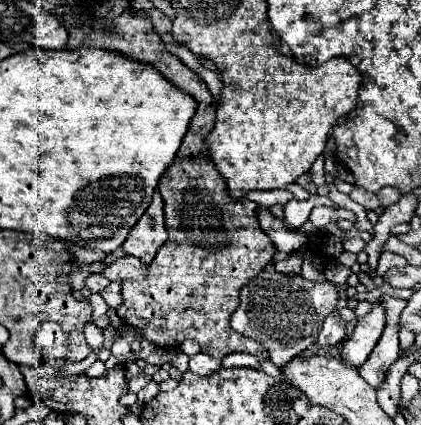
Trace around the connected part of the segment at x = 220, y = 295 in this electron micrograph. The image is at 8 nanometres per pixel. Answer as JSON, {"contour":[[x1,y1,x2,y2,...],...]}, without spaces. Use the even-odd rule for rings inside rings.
{"contour":[[169,174,163,176,159,182,159,192,165,200,165,224,169,230,169,240,159,248,143,280,123,280,121,284,123,302,117,306,117,314,127,324,143,326,143,336,151,342,163,344,163,348,175,348,183,340,191,338,201,344,201,352,217,360,221,360,229,352,249,352,265,360,267,350,259,342,247,340,247,336,239,336,239,332,235,332,229,326,229,316,239,304,241,286,249,282,265,264,269,264,269,260,275,254,271,240,259,228,257,220,259,206,243,198,243,200,229,200,229,208,225,210,221,204,215,202,213,194,205,194,197,186,177,190,173,180,175,178],[197,252,205,256,197,258]]}

